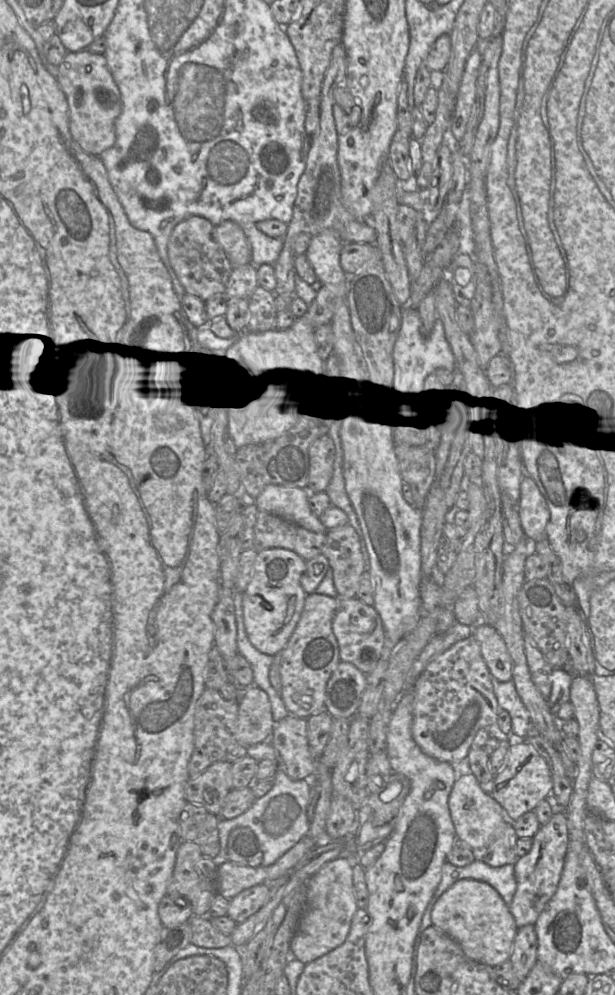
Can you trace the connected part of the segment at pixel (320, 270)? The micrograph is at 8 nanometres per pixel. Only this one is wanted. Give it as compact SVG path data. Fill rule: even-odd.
M331 230L313 236L305 254L319 281L323 284L346 283L348 275L340 264L340 253L345 242Z

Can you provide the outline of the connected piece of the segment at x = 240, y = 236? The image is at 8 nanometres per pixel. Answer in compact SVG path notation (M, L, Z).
M224 221L214 226L213 239L225 251L233 267L251 264L251 246L243 228L238 223Z

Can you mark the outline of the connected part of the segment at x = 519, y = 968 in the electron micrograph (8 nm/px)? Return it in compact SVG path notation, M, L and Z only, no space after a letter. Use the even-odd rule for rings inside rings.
M528 924L518 929L508 961L520 978L525 978L535 966L537 945L537 934L534 925Z

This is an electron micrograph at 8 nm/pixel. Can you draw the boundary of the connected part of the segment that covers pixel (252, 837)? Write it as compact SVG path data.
M247 827L231 831L227 842L227 855L231 862L249 867L262 866L263 852L256 835Z

